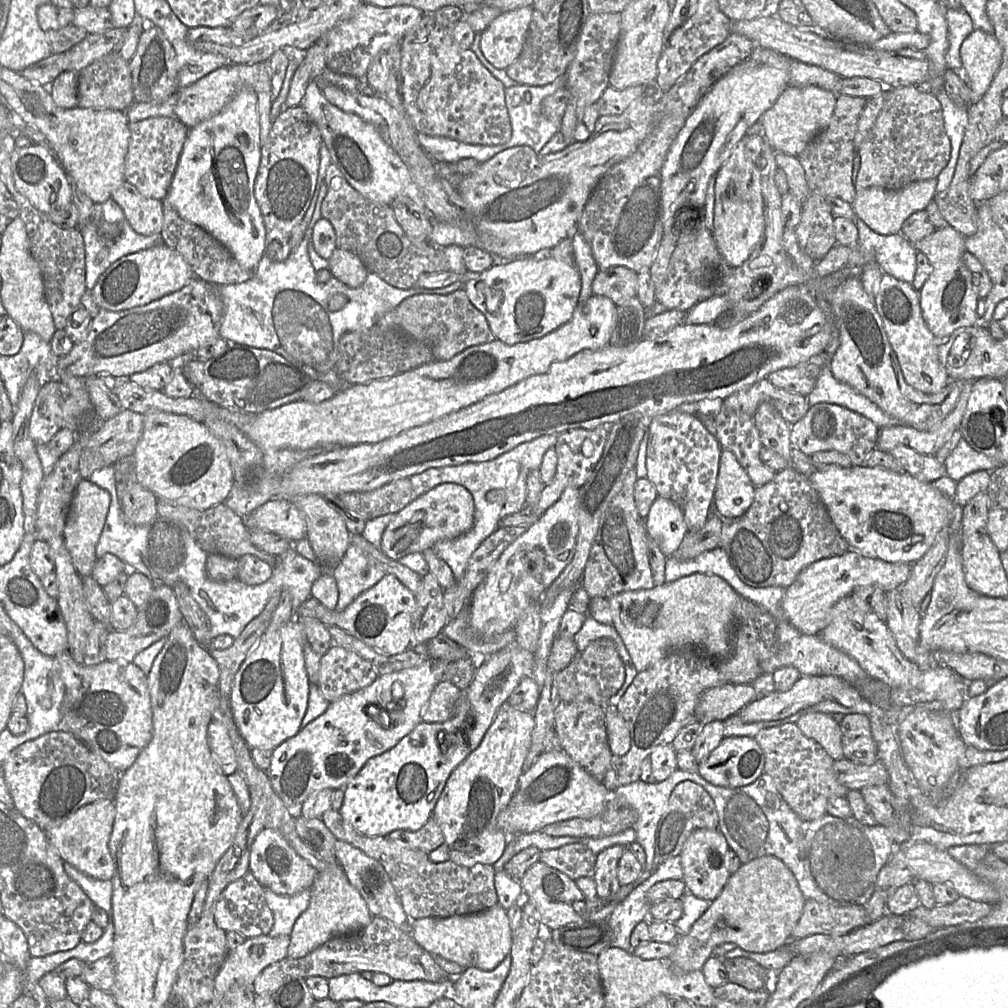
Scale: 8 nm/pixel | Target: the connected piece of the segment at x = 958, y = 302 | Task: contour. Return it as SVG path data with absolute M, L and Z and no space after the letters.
M950 225L936 229L930 236L912 243L923 252L932 266L932 272L919 291L920 306L925 323L939 340L948 338L960 328L973 327L977 321L979 297L972 283L971 272L963 262L965 236Z

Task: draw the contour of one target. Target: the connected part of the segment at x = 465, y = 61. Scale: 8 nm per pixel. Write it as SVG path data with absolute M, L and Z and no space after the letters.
M444 6L424 15L417 26L401 41L400 84L403 105L418 132L433 137L448 137L467 144L506 143L512 126L505 105L505 86L494 77L470 49L462 49L453 38L455 26L463 16L462 7Z

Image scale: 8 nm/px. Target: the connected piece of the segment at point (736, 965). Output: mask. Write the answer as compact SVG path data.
M736 957L723 963L730 983L742 986L750 991L765 989L771 995L776 988L776 973L771 973L757 962Z

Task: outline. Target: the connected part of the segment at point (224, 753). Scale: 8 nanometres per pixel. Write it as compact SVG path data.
M212 721L208 726L207 738L215 761L227 777L237 773L236 754L227 728L220 722Z

